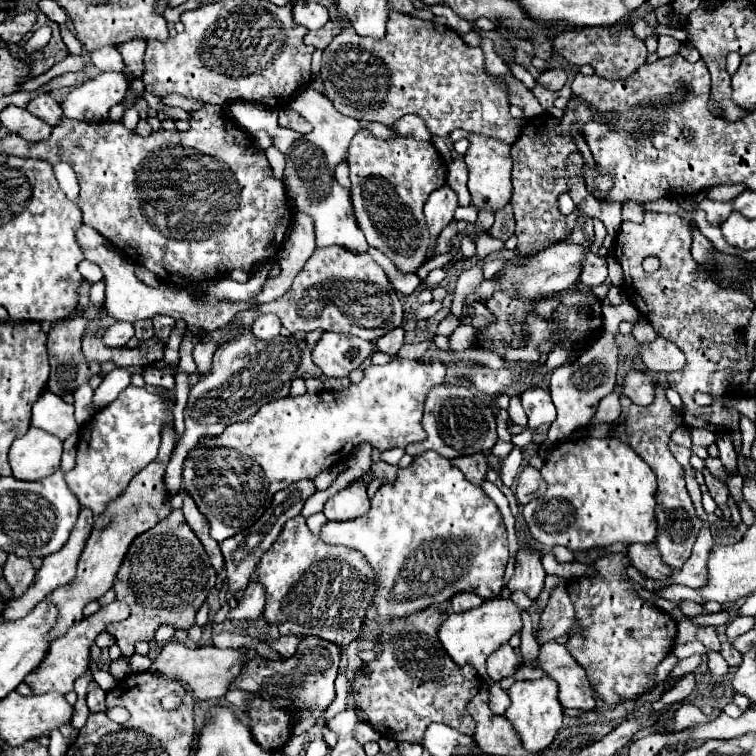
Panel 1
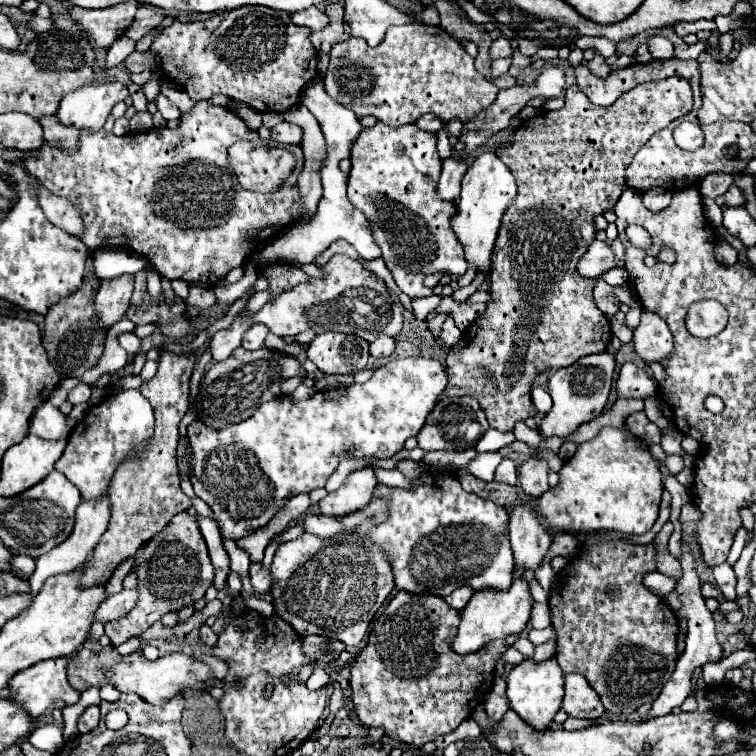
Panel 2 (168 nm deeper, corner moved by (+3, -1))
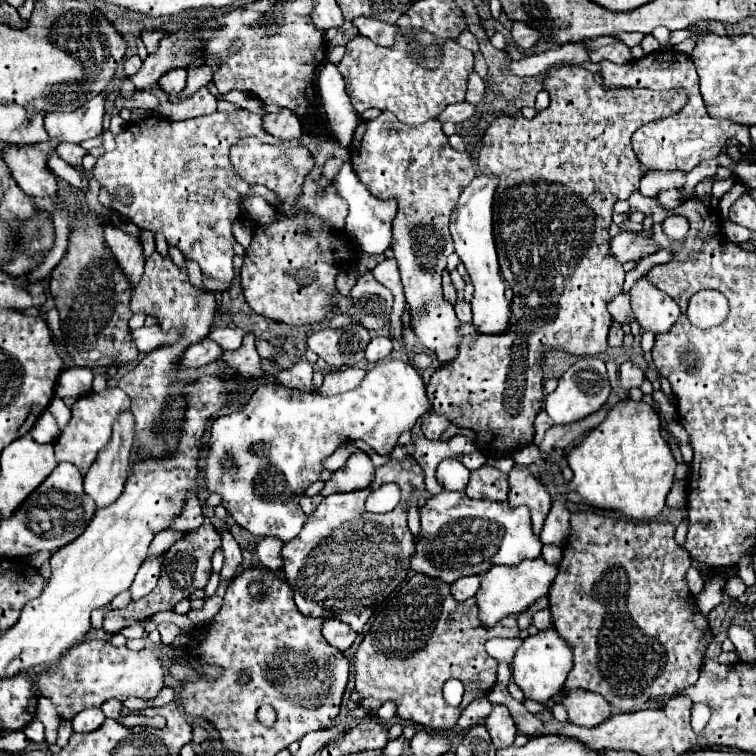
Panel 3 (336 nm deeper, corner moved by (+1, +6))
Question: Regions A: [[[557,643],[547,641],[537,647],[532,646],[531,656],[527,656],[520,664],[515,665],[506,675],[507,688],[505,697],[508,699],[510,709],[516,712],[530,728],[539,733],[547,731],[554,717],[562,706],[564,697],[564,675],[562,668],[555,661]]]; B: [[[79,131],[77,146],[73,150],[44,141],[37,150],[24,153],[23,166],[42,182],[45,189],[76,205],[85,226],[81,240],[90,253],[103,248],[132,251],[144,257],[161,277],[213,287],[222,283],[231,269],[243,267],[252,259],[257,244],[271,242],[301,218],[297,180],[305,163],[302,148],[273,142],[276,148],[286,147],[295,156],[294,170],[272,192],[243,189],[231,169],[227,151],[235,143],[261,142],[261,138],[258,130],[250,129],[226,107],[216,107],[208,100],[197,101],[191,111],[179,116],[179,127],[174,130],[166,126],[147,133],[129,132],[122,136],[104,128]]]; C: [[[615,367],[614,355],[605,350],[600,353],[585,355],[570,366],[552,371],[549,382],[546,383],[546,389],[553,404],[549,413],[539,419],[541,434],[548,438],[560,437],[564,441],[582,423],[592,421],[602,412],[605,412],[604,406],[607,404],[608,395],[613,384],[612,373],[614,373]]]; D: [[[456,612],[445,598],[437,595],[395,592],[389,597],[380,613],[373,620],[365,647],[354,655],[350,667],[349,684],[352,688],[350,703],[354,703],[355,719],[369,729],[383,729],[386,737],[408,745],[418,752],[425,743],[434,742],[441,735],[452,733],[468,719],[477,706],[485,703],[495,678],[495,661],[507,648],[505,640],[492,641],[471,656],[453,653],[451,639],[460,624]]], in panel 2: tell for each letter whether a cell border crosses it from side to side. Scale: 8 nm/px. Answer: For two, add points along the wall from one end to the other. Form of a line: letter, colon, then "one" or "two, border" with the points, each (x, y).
A: two, border (554, 658), (547, 658), (541, 663), (534, 663), (526, 659)
B: one
C: one
D: one

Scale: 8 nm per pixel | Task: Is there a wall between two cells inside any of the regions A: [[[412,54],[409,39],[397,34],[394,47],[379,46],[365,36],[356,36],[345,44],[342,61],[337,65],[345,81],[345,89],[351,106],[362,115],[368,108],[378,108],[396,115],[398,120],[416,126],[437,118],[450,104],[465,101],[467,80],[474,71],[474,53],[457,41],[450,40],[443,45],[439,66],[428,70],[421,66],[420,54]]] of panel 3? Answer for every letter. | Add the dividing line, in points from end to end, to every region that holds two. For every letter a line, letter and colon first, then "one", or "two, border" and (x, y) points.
A: one

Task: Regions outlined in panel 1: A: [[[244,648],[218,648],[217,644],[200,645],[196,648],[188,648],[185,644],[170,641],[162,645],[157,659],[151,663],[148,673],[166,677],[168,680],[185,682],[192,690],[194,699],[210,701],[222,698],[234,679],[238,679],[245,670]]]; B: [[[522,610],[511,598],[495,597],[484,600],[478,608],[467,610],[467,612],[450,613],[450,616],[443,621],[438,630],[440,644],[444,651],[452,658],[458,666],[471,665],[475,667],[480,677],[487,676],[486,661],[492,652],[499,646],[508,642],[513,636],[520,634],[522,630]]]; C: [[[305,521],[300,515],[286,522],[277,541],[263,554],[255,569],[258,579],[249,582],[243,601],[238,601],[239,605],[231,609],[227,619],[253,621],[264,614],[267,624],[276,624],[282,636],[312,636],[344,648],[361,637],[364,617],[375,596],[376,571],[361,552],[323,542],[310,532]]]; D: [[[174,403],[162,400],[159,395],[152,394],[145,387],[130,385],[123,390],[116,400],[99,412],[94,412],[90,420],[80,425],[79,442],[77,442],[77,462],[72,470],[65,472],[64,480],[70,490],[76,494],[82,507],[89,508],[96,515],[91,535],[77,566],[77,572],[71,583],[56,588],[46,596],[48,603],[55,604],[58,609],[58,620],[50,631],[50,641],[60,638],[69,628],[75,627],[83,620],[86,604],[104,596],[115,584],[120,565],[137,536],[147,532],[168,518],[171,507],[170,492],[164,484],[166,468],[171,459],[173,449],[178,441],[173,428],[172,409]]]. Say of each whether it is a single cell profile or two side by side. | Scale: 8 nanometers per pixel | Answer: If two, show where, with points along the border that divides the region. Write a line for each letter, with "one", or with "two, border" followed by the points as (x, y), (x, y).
A: one
B: one
C: two, border (258, 579), (257, 581), (265, 592), (263, 613)
D: two, border (172, 427), (165, 426), (161, 430), (157, 455), (130, 481), (122, 493), (96, 516)

